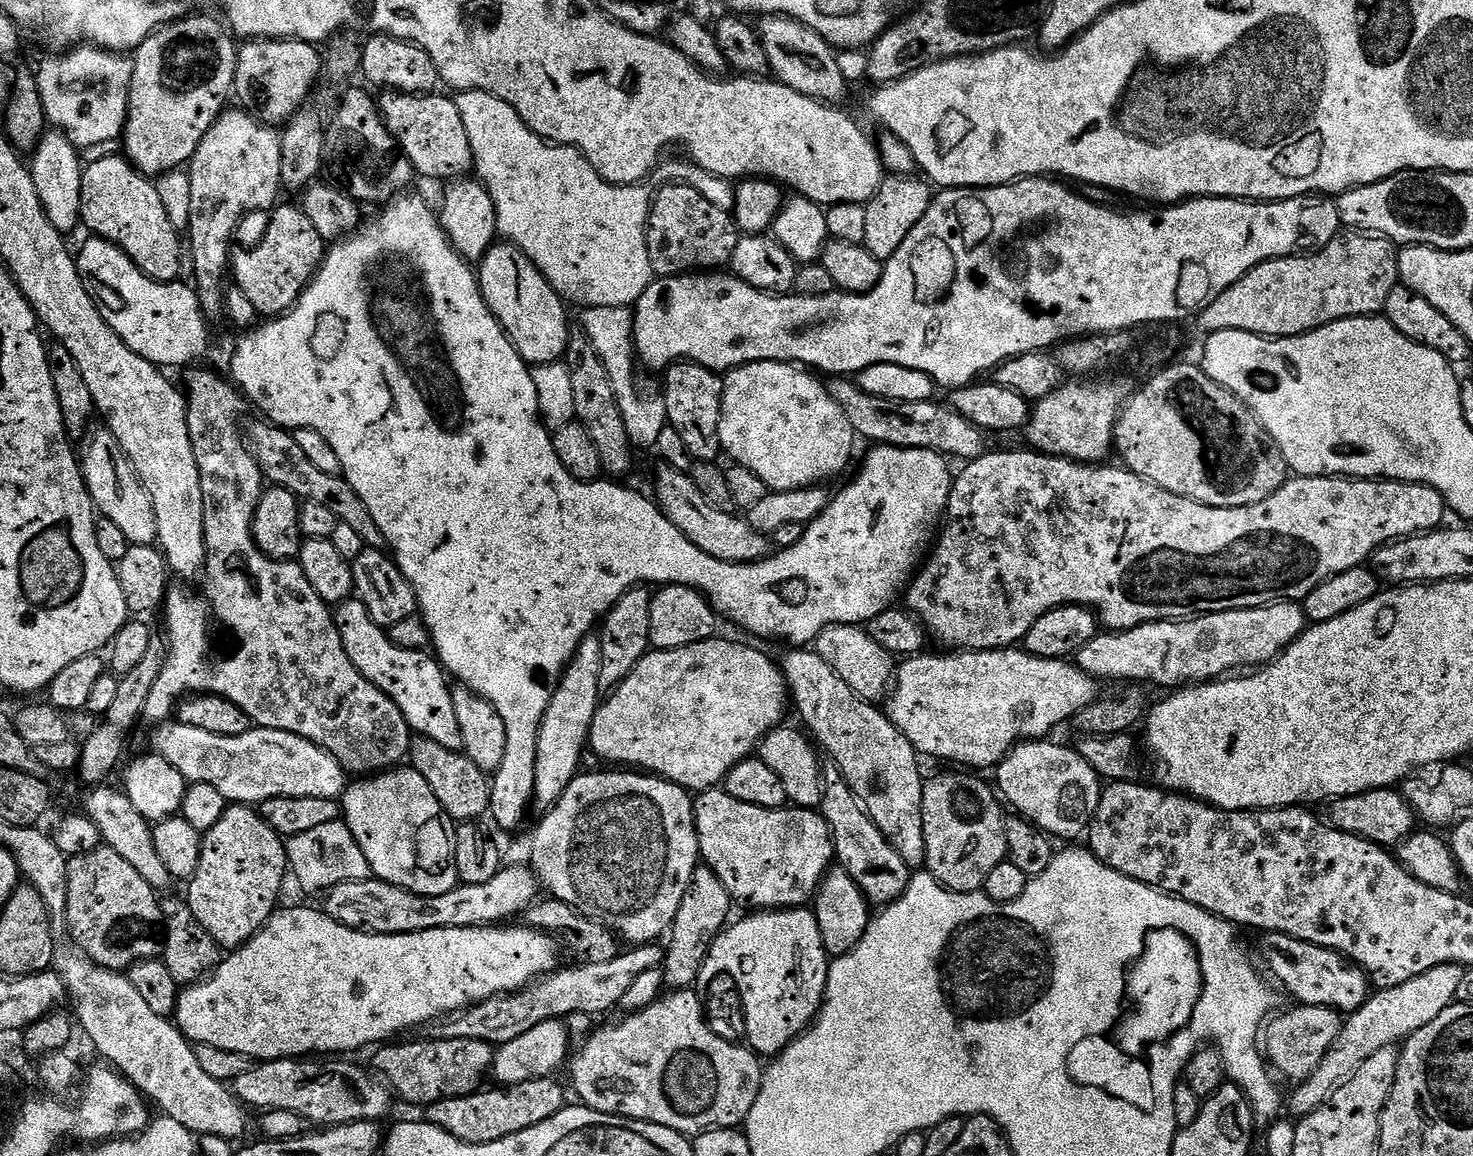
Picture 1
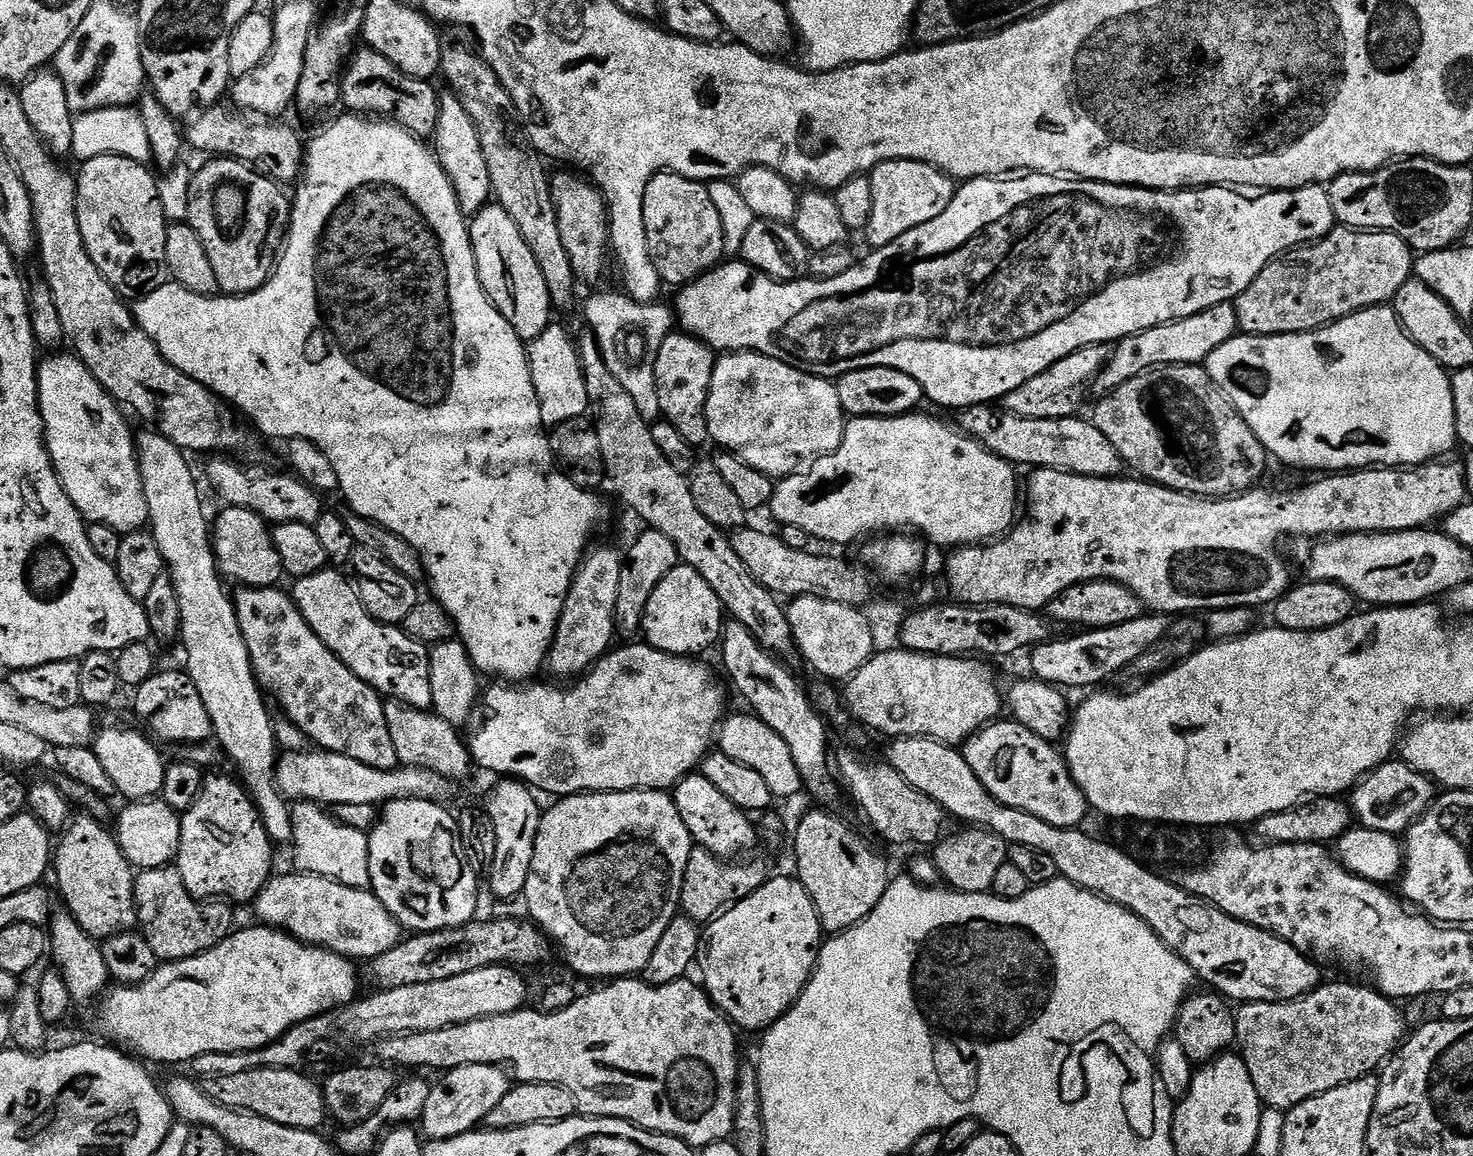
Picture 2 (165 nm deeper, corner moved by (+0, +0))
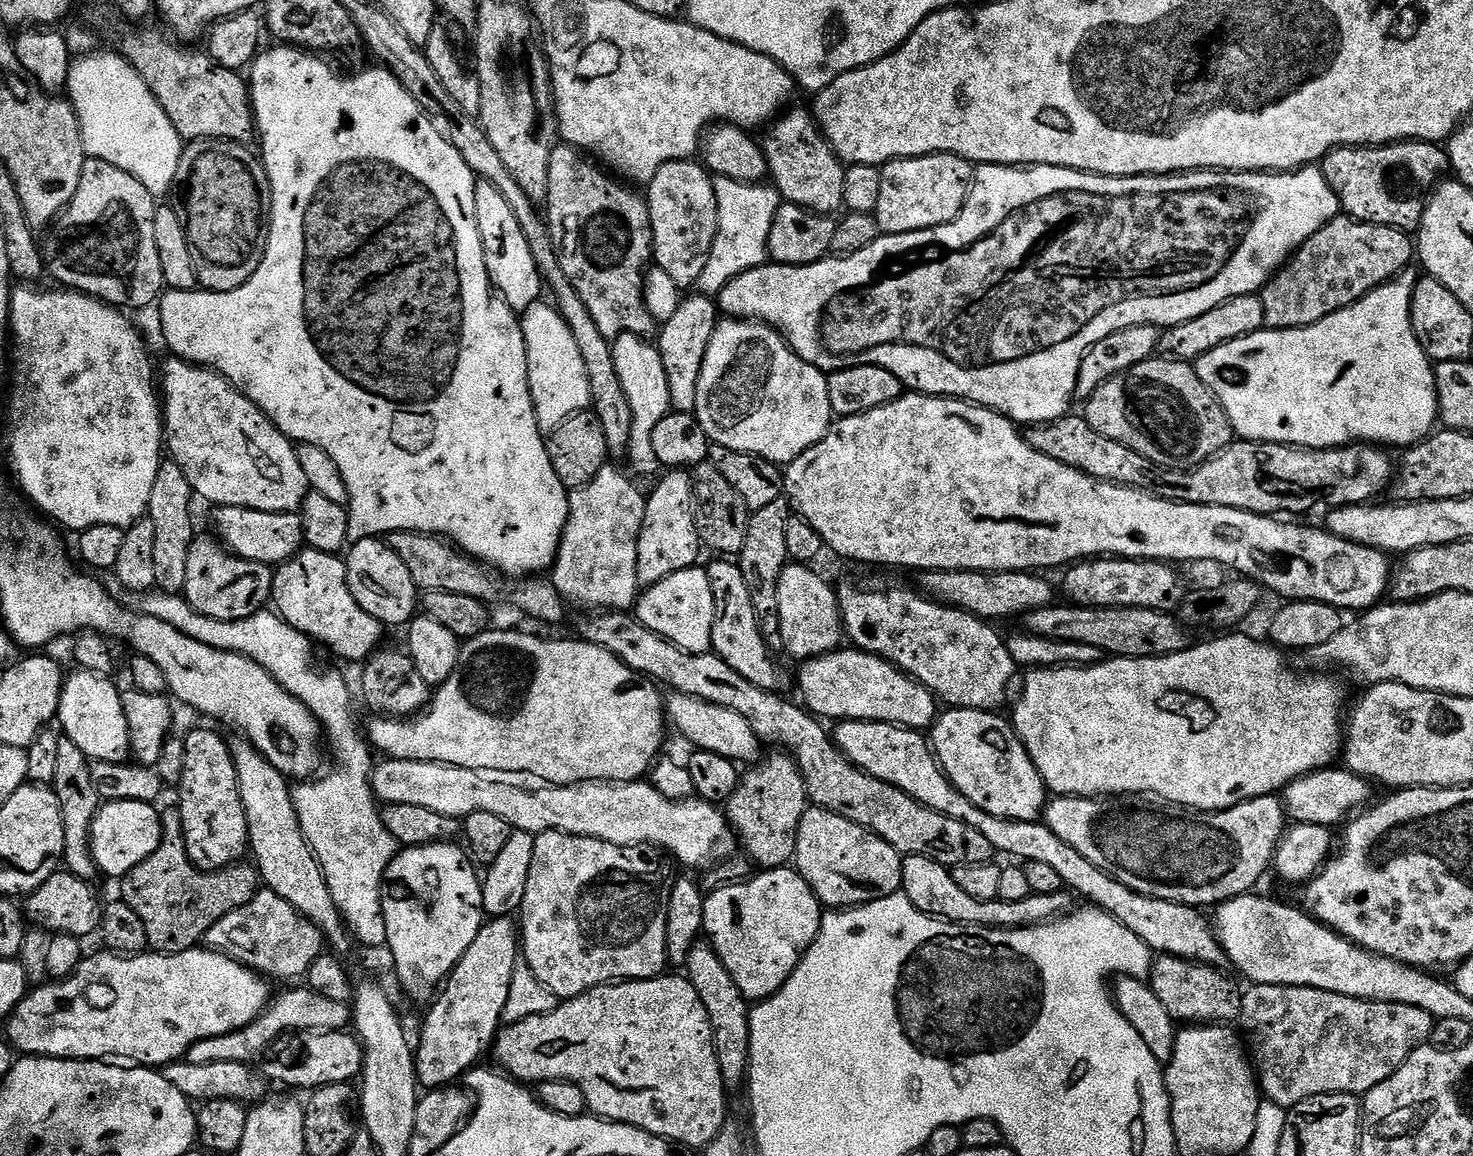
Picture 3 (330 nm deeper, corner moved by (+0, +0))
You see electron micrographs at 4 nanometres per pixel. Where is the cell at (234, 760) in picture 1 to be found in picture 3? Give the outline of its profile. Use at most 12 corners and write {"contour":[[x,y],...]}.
{"contour":[[381,759],[377,801],[651,846],[688,868],[726,832],[651,782]]}

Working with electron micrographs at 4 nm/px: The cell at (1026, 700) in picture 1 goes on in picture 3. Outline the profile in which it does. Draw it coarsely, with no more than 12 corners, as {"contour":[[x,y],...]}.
{"contour":[[881,656],[799,665],[802,704],[831,722],[931,729],[938,701]]}

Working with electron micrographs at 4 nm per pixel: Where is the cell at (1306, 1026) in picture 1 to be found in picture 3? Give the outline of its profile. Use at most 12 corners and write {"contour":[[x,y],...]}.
{"contour":[[1252,984],[1238,1024],[1286,1109],[1364,1093],[1432,1038],[1418,1006]]}

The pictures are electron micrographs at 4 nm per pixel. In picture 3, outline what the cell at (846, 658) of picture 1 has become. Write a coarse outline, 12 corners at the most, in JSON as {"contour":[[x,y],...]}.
{"contour":[[806,564],[778,582],[783,651],[829,655],[845,639],[837,589]]}

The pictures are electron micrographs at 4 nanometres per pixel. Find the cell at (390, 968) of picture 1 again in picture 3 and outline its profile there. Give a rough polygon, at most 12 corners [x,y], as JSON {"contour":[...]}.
{"contour":[[207,946],[85,955],[9,1016],[17,1053],[163,1066],[269,981]]}

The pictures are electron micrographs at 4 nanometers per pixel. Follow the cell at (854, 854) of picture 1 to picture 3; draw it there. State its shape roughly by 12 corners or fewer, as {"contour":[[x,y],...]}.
{"contour":[[739,563],[707,565],[712,652],[767,692],[788,676],[758,630]]}

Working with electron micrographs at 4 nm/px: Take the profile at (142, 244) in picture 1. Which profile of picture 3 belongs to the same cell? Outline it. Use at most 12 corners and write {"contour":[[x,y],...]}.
{"contour":[[85,159],[47,229],[47,275],[120,310],[166,288],[157,207]]}

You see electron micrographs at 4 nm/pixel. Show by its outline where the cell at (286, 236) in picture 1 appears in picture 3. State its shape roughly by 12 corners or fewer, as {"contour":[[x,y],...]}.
{"contour":[[234,140],[178,162],[201,289],[242,286],[264,257],[272,191]]}

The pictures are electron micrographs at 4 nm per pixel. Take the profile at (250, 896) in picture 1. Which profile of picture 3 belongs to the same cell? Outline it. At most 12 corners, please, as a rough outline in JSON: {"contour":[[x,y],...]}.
{"contour":[[183,737],[184,845],[197,867],[249,851],[229,741]]}

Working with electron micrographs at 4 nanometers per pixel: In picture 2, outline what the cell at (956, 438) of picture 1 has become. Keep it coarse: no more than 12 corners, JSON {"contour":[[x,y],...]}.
{"contour":[[992,404],[958,427],[1028,470],[1119,477],[1124,459],[1091,419],[1022,418]]}

